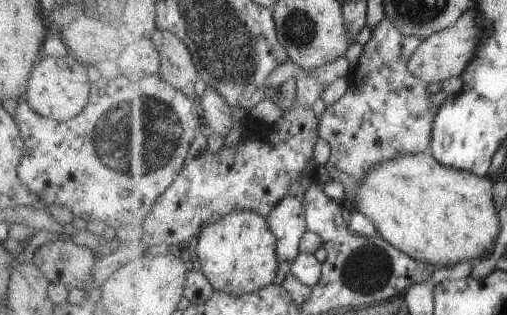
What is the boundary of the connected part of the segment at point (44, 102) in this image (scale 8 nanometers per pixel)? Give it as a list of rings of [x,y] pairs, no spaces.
[[[72,55],[65,57],[46,56],[30,71],[24,100],[41,117],[53,121],[67,121],[86,106],[89,97],[89,81],[86,67]]]

